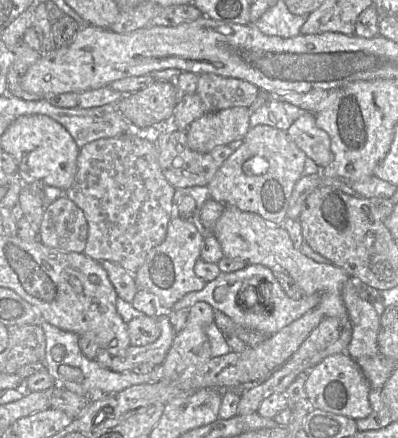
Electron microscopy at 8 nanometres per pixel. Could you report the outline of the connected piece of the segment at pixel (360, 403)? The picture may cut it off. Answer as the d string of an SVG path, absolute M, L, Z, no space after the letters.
M347 352L326 357L307 374L305 391L311 408L343 415L354 420L367 418L371 414L369 394L372 387L356 360Z

